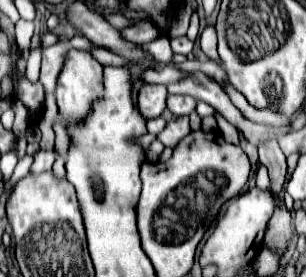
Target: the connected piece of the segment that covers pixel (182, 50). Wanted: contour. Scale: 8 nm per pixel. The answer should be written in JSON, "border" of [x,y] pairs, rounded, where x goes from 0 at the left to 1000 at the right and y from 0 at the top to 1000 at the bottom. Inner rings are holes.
{"border":[[[611,130],[569,141],[569,191],[611,202],[631,181],[634,152],[618,144]]]}

